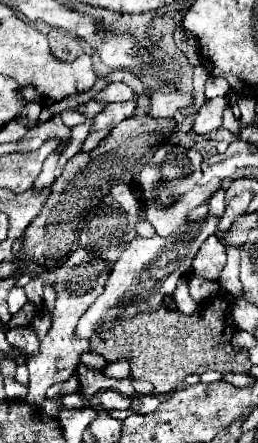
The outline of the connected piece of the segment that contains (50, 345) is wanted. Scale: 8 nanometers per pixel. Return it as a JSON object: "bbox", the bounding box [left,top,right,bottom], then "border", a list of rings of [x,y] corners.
{"bbox":[26,244,112,406],"border":[[[80,244],[70,254],[70,258],[64,264],[52,268],[52,272],[54,272],[52,286],[56,290],[56,304],[52,310],[52,326],[50,326],[48,334],[40,340],[40,352],[28,360],[28,370],[30,370],[28,388],[30,388],[30,392],[28,392],[26,400],[28,400],[28,404],[36,404],[36,406],[40,406],[44,402],[46,390],[52,384],[66,382],[74,374],[76,364],[80,362],[80,354],[90,350],[90,342],[76,338],[74,328],[76,328],[80,316],[104,292],[104,286],[112,272],[112,266],[106,260],[102,260],[100,256],[92,254],[92,250],[84,250],[84,246]]]}

